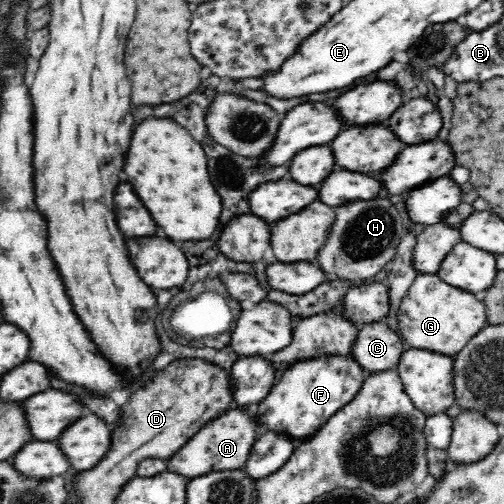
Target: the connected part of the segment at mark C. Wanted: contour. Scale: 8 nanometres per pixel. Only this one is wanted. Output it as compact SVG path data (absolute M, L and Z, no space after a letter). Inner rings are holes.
M380 320L359 326L349 356L373 374L394 369L402 353L400 337Z

